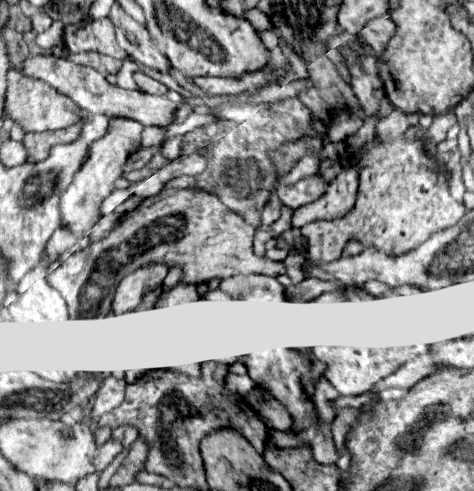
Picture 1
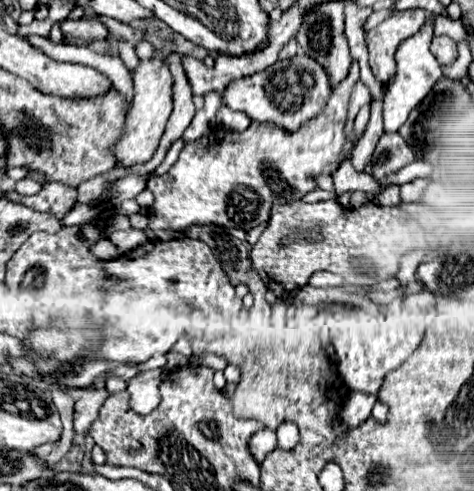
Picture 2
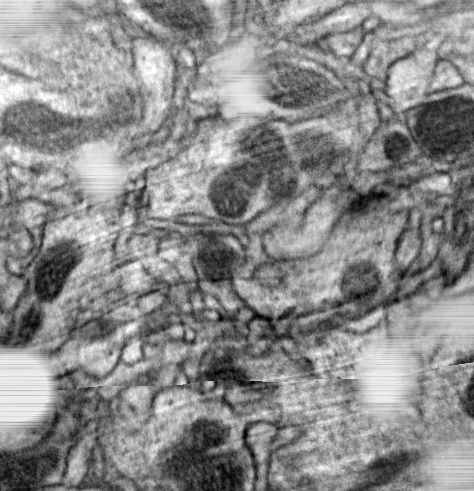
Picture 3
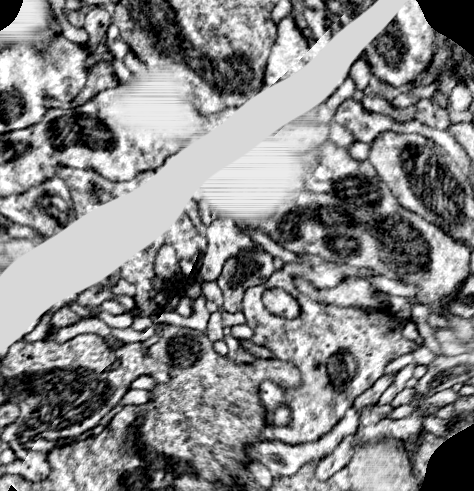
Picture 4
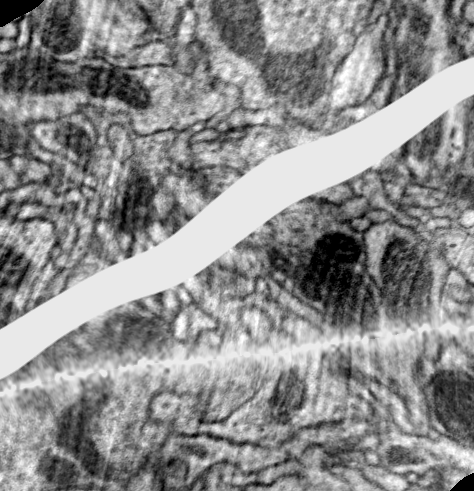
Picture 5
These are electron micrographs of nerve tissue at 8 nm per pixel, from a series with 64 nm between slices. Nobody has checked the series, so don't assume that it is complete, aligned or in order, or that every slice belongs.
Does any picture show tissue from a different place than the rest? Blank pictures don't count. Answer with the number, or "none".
none

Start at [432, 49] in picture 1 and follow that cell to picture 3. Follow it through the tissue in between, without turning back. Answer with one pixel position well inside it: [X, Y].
[383, 52]

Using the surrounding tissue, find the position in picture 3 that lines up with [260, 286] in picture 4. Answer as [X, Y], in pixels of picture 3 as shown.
[244, 270]

